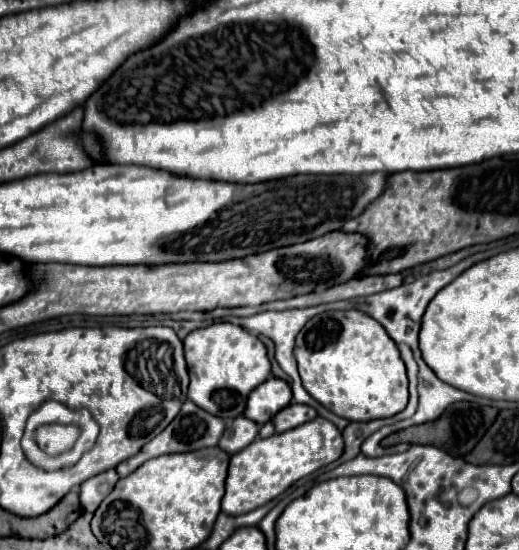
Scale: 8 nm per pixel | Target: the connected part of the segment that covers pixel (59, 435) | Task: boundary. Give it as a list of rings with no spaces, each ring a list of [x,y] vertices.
[[[43,426],[37,434],[39,444],[45,448],[47,454],[59,454],[73,446],[75,440],[67,440],[67,428],[65,426]]]

